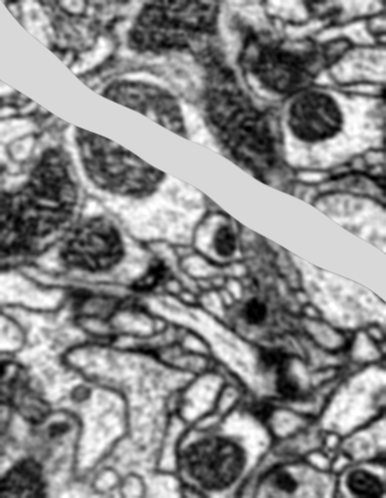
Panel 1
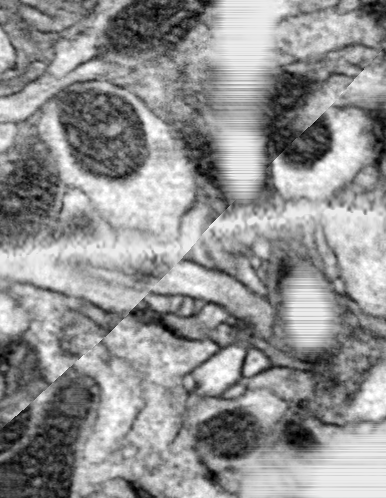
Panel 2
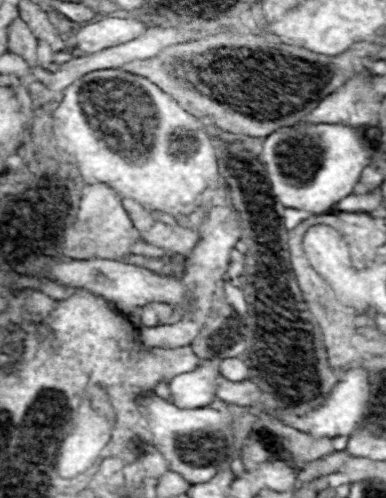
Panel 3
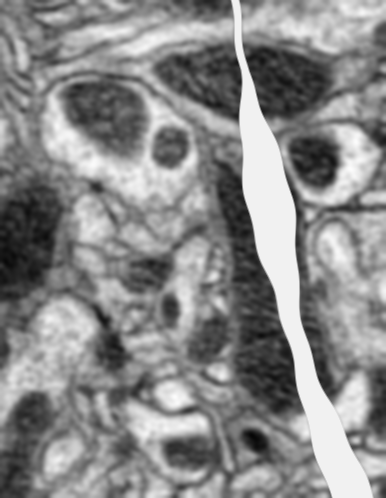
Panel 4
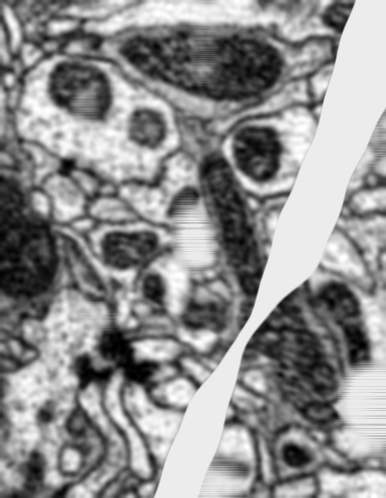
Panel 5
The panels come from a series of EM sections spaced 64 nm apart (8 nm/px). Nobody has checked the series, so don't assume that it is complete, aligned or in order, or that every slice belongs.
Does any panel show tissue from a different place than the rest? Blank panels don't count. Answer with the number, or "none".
none

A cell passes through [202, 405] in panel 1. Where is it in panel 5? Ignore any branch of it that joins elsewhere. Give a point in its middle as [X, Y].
[180, 394]

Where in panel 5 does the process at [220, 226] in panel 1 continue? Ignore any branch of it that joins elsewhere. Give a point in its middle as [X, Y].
[162, 284]

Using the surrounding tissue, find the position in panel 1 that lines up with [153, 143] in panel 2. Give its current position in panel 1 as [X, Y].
[189, 129]

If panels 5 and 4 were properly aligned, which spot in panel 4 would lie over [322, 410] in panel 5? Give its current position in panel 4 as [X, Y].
[274, 394]

